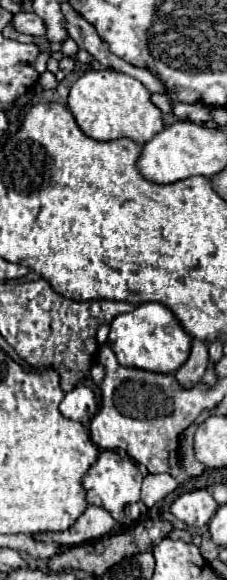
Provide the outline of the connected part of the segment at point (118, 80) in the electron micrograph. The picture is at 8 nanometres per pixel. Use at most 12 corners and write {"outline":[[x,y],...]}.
{"outline":[[114,69],[86,71],[68,109],[96,141],[144,145],[164,127],[150,91]]}

